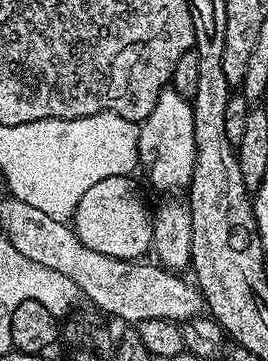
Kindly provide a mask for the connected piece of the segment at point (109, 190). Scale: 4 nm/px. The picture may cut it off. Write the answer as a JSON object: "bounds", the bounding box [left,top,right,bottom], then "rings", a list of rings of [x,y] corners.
{"bounds":[72,176,152,260],"rings":[[[122,176],[102,179],[86,191],[72,218],[72,227],[81,242],[92,251],[122,260],[139,260],[152,249],[152,215]]]}

